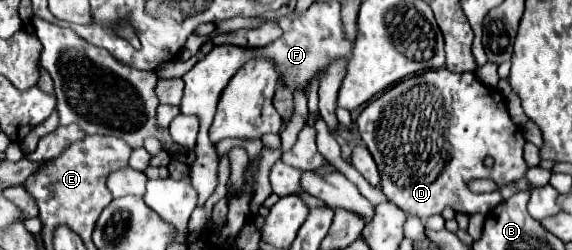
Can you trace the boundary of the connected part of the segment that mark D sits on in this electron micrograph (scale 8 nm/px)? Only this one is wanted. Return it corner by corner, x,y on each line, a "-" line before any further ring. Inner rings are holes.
430,69
420,75
408,77
398,85
384,91
378,99
370,101
356,119
358,133
372,153
384,195
398,205
406,215
426,219
434,213
442,213
444,207
452,207
456,213
488,213
502,197
496,195
474,195
468,189
470,179
492,179
498,187
522,179
528,171
524,161
526,139
518,131
518,125
508,115
506,101
498,89
490,91
482,85
474,73
452,73
448,69
-
484,157
494,157
494,167
484,167

